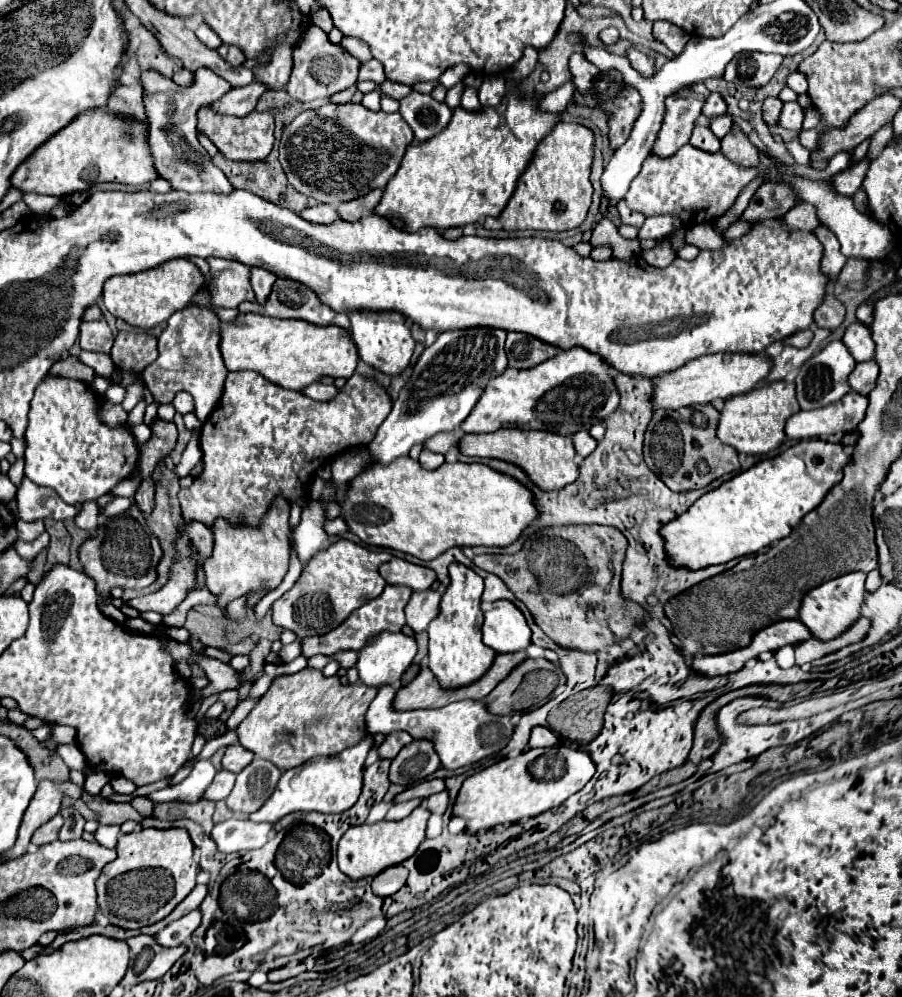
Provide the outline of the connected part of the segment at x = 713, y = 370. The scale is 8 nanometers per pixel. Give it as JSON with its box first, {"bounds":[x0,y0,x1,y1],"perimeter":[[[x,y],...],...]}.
{"bounds":[651,354,771,410],"perimeter":[[[709,354],[687,362],[685,366],[655,378],[651,392],[651,408],[653,410],[679,410],[681,406],[693,404],[709,404],[715,400],[727,400],[731,396],[739,396],[751,392],[771,370],[767,356],[757,354]]]}

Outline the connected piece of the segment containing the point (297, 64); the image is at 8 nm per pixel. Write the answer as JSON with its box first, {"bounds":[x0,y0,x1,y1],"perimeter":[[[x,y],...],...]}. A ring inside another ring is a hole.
{"bounds":[287,26,359,102],"perimeter":[[[311,26],[293,48],[293,70],[287,82],[287,92],[291,98],[299,102],[329,98],[331,94],[347,90],[349,86],[357,84],[357,70],[359,70],[359,60],[347,54],[339,44],[331,44],[321,28]]]}

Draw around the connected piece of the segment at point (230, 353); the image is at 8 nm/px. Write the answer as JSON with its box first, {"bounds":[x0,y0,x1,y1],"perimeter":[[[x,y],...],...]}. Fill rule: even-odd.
{"bounds":[221,314,357,390],"perimeter":[[[239,314],[233,322],[221,322],[221,356],[229,372],[253,370],[269,382],[301,390],[323,376],[349,378],[357,368],[357,348],[351,334],[339,326],[313,326],[305,320],[279,320],[263,314]]]}

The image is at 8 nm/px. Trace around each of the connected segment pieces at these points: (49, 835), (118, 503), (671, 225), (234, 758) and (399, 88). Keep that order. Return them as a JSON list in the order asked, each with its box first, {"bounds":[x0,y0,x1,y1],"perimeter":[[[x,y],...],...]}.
[{"bounds":[31,814,63,846],"perimeter":[[[57,814],[55,818],[51,818],[49,822],[45,822],[43,826],[39,826],[35,830],[35,834],[31,838],[31,844],[33,846],[43,846],[43,844],[49,844],[49,842],[57,840],[61,826],[63,826],[63,818],[61,818],[61,814]]]},{"bounds":[99,498,131,518],"perimeter":[[[113,498],[105,508],[99,510],[99,514],[111,518],[111,516],[117,516],[117,514],[129,510],[129,506],[131,506],[131,500],[129,498]]]},{"bounds":[639,214,683,238],"perimeter":[[[659,214],[659,216],[649,216],[645,218],[639,234],[643,234],[643,238],[663,238],[667,234],[671,234],[671,230],[681,228],[683,226],[680,218],[673,214]]]},{"bounds":[223,744,253,772],"perimeter":[[[233,744],[227,748],[225,756],[223,756],[223,768],[229,772],[241,772],[247,764],[251,764],[253,754],[249,750],[245,750],[241,744]]]},{"bounds":[381,82,413,100],"perimeter":[[[383,82],[383,84],[381,84],[381,90],[383,90],[387,96],[391,96],[391,98],[395,98],[395,100],[401,100],[401,98],[405,98],[405,94],[409,94],[413,88],[411,88],[411,86],[405,86],[405,84]]]}]

